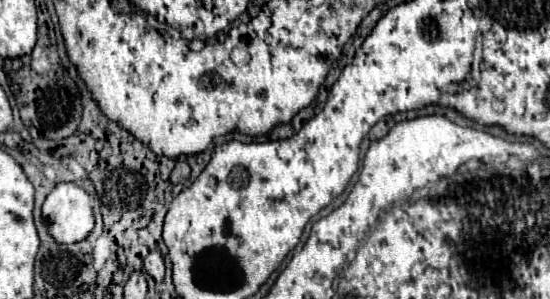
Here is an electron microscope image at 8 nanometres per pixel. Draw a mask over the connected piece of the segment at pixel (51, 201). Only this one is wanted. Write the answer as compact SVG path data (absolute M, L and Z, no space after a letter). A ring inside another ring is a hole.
M57 184L43 202L47 232L59 244L81 242L95 226L91 200L77 184Z

